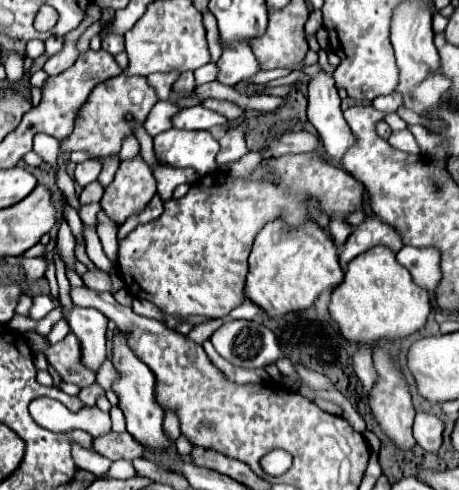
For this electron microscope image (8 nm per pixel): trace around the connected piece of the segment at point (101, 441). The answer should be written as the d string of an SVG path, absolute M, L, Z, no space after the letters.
M107 432L93 440L95 450L99 450L101 456L109 460L133 460L137 456L143 456L143 446L129 434L129 432Z

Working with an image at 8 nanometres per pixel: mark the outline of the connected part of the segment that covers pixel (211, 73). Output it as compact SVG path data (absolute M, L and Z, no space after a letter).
M205 64L205 66L201 66L199 70L195 70L195 82L197 82L197 86L201 86L201 84L207 84L207 82L213 82L215 80L215 76L217 76L217 66L215 64Z

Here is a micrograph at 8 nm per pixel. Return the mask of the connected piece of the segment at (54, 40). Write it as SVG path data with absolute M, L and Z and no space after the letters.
M51 36L51 38L45 40L45 54L47 54L47 58L55 56L61 50L63 50L63 38L61 36Z

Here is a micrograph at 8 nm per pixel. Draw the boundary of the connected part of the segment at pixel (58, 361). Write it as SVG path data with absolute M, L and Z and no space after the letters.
M27 332L25 340L33 348L35 354L37 352L45 354L47 362L57 370L57 374L61 376L63 382L75 384L79 388L87 388L87 386L91 386L95 382L95 374L89 372L81 364L81 350L79 350L77 336L73 332L69 332L57 344L49 342L47 336L41 336L37 332Z

